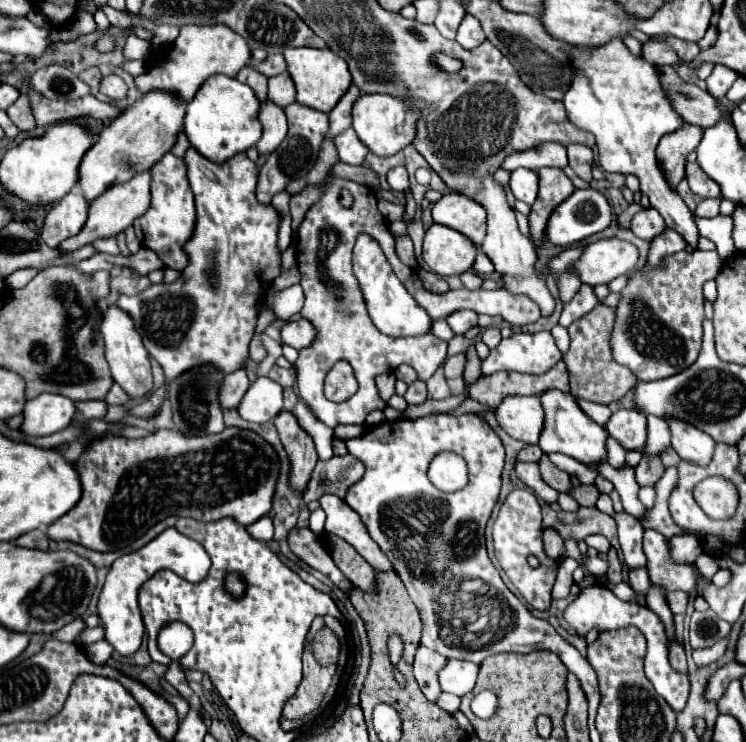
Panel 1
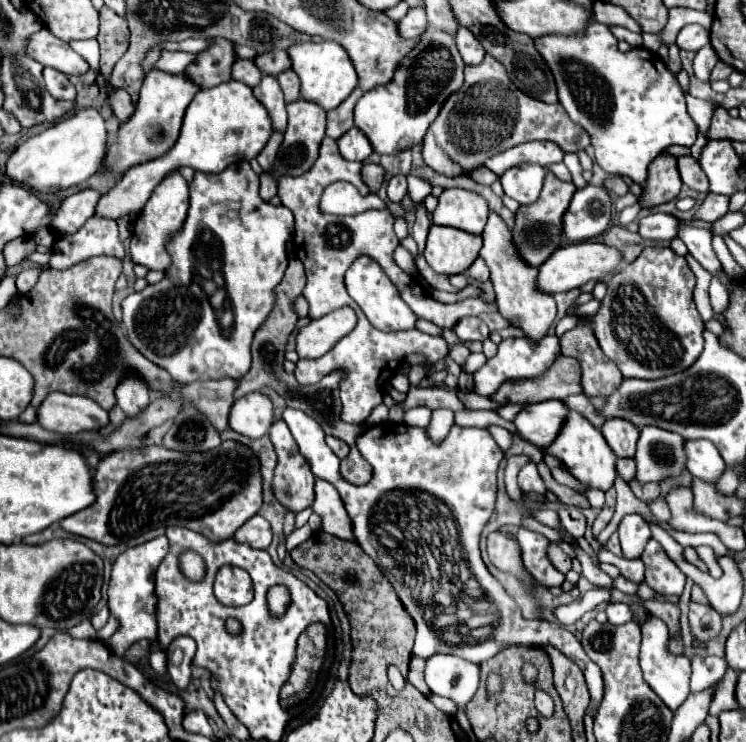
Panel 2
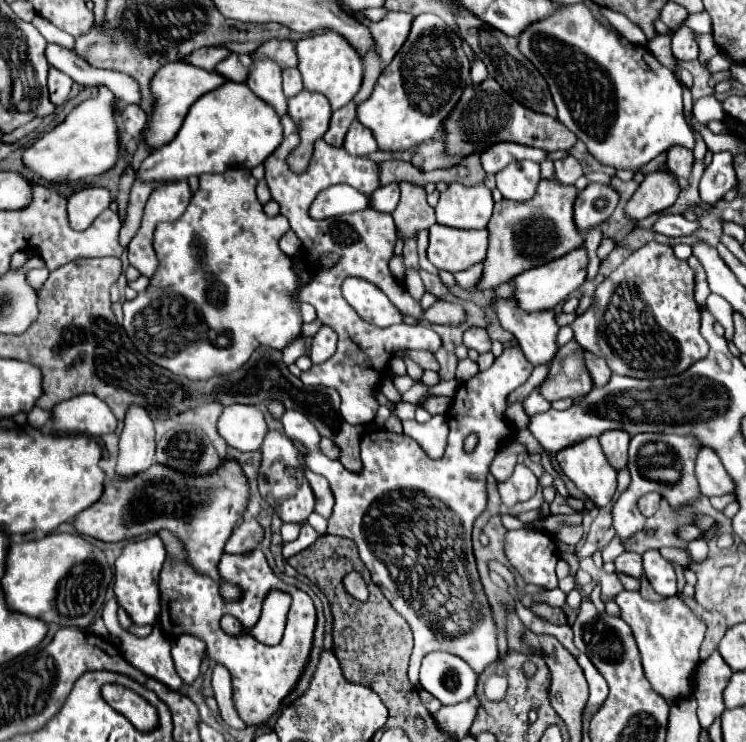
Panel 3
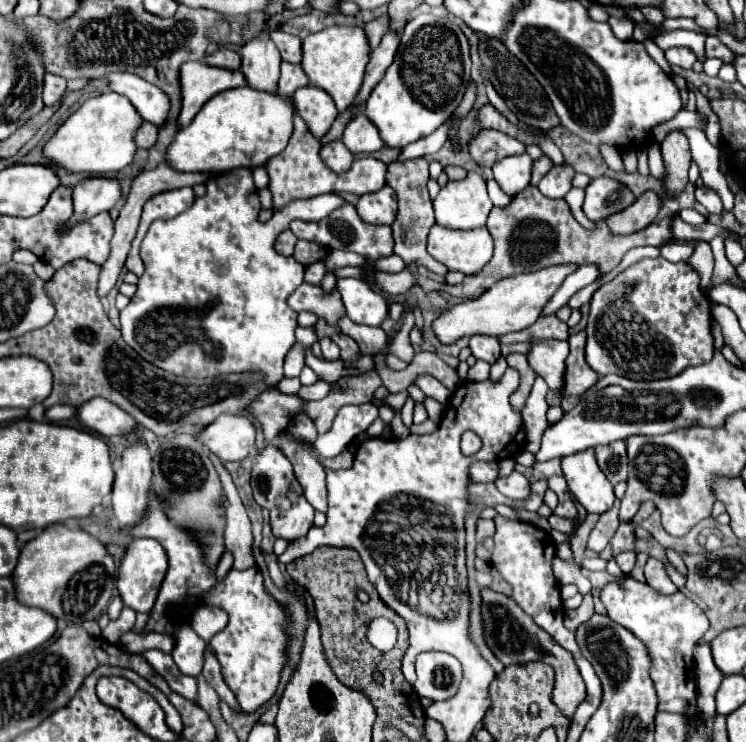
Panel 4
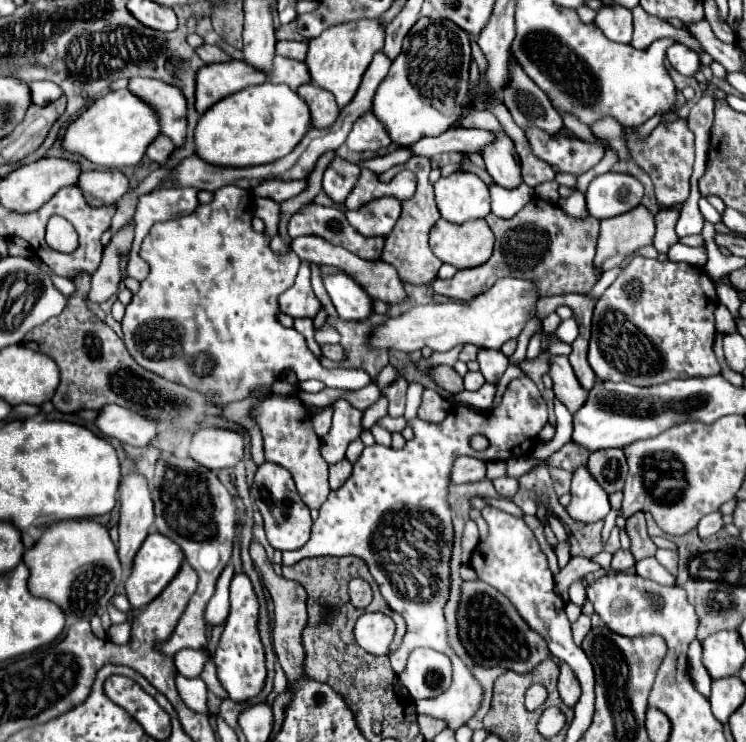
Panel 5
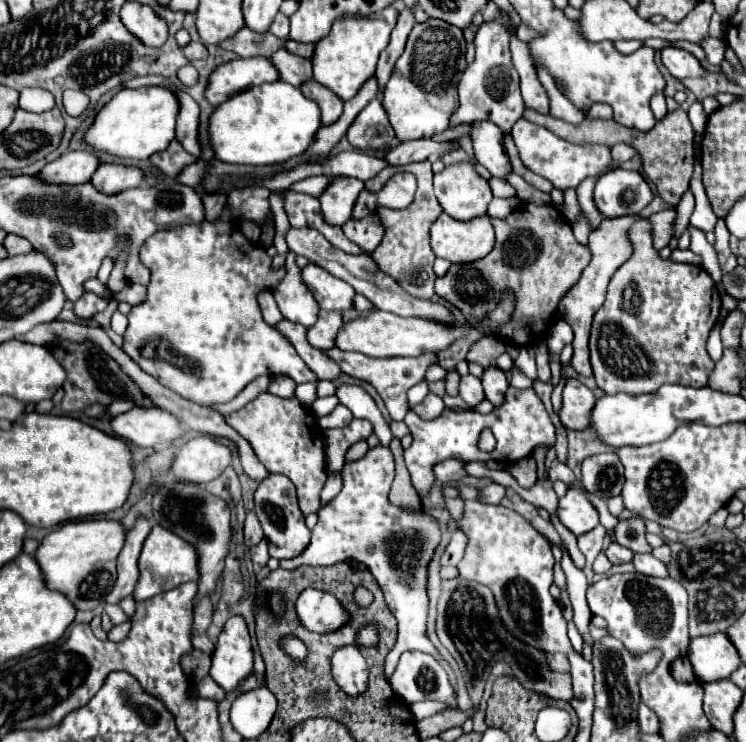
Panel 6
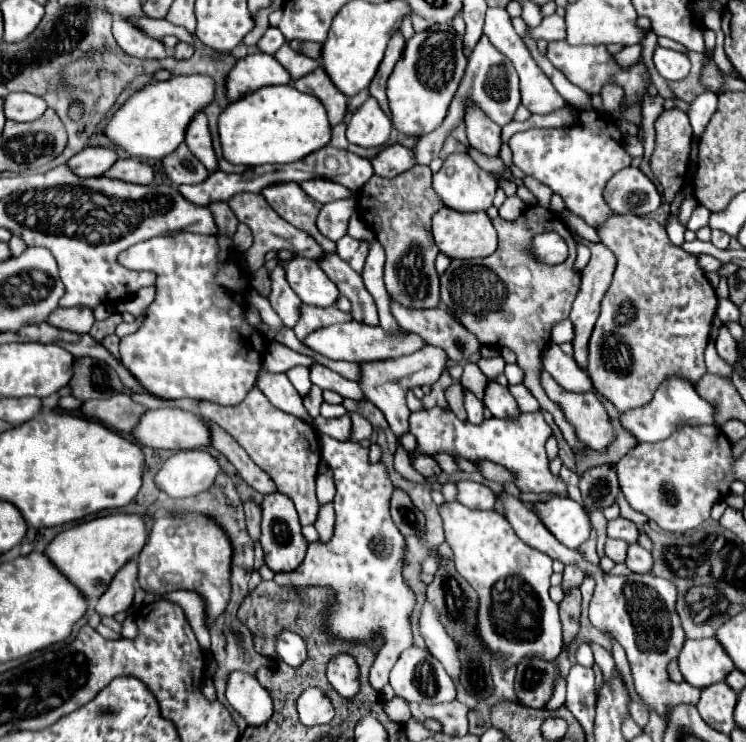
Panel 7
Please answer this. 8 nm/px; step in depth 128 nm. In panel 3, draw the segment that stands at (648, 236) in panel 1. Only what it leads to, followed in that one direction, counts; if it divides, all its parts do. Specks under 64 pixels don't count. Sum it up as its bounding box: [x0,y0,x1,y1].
[654,214,698,236]

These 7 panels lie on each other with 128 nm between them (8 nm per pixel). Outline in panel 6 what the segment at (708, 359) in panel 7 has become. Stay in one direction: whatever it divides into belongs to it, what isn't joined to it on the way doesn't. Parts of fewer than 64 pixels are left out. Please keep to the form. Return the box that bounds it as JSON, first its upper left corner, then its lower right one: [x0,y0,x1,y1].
[706,323,724,362]

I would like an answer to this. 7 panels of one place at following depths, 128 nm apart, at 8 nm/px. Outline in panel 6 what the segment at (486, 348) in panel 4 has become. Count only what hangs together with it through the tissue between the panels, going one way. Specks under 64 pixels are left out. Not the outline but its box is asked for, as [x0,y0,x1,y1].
[482,366,508,406]

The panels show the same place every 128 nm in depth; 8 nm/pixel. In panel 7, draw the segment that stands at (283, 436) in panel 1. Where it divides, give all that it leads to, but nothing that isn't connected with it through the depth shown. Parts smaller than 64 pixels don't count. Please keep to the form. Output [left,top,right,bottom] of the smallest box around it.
[260,492,308,572]

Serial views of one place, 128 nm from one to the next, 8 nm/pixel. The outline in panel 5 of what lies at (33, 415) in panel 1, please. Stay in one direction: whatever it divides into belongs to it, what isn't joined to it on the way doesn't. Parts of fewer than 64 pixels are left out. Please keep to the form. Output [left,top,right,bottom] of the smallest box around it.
[94,404,156,446]

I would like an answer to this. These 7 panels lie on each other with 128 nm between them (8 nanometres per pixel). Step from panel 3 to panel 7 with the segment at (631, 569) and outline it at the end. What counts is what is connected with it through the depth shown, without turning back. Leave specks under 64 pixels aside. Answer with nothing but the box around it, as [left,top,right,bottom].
[606,538,628,562]

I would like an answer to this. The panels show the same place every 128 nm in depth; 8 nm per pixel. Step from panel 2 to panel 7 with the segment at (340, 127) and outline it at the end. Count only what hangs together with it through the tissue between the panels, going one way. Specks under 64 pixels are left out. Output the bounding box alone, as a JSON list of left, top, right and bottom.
[318,196,356,242]

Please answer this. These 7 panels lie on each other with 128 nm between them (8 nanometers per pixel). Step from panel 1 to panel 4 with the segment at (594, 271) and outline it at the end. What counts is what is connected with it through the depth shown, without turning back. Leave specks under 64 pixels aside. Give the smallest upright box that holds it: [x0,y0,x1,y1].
[434,264,578,344]

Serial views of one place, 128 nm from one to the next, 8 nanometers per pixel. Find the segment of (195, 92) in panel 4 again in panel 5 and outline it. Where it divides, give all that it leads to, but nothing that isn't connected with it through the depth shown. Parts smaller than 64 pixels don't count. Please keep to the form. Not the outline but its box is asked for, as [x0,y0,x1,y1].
[196,60,264,114]

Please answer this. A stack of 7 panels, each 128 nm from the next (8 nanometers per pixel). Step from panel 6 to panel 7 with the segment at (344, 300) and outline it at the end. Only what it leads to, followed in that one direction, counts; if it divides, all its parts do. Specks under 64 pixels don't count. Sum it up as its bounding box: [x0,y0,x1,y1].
[282,256,340,308]

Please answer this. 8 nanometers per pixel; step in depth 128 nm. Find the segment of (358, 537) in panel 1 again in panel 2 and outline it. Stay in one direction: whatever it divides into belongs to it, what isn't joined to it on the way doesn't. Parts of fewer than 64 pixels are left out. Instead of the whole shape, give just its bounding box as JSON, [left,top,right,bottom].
[312,480,356,542]

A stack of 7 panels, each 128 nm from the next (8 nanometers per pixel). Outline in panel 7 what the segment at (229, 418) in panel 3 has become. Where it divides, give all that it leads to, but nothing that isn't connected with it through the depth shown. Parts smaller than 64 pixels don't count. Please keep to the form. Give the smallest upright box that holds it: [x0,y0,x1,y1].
[156,450,220,498]

